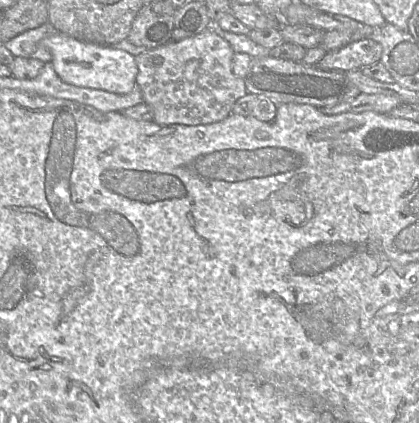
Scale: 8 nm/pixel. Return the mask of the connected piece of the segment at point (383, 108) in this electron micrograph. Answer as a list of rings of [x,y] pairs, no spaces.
[[[360,93],[350,101],[319,109],[326,115],[336,115],[347,112],[362,113],[368,111],[387,114],[399,104],[401,104],[400,99],[394,95]]]

